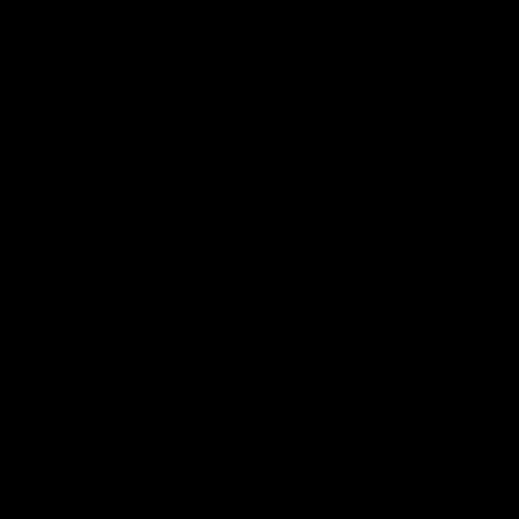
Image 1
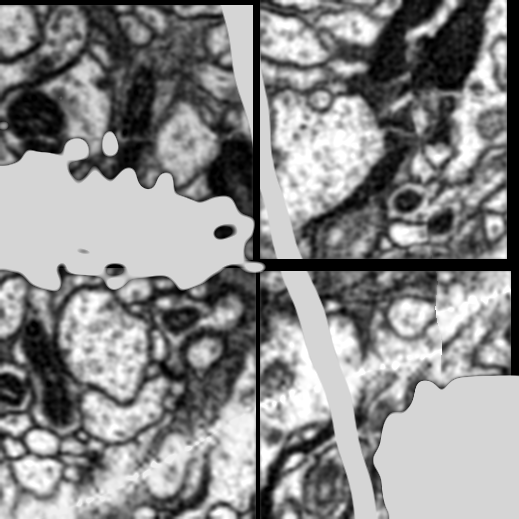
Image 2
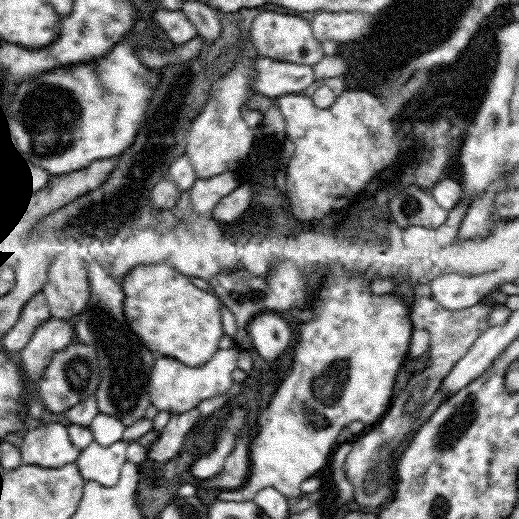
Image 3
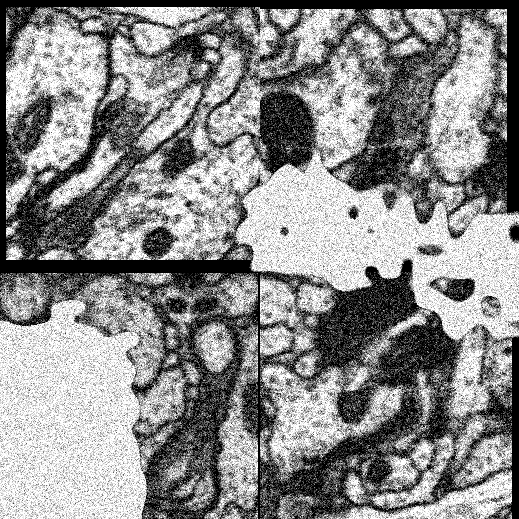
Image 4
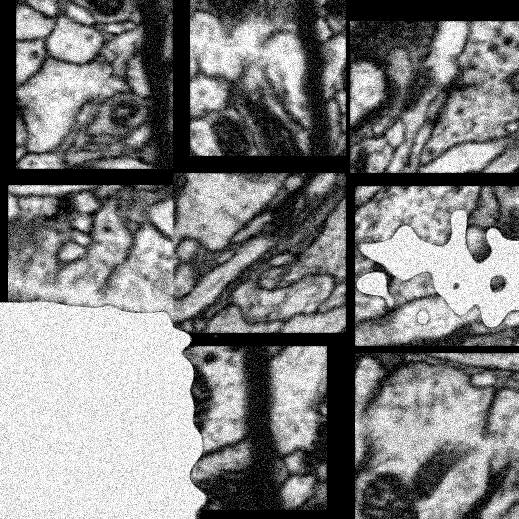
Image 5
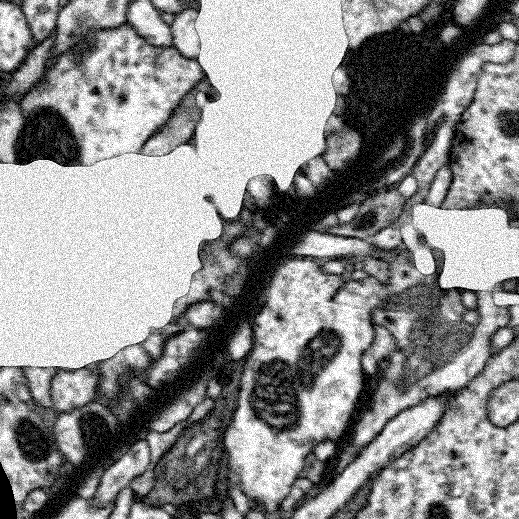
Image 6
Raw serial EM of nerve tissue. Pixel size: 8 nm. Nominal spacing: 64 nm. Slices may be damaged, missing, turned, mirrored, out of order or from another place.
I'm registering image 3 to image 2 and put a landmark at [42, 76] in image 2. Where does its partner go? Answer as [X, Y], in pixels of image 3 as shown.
[65, 72]

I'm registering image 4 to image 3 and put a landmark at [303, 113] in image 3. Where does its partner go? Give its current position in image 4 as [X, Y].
[284, 380]

